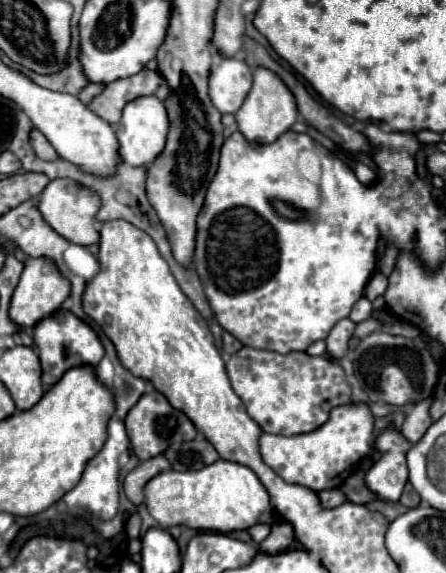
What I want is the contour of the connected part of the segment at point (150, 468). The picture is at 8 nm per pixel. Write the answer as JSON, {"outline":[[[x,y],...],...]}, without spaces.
{"outline":[[[164,455],[160,457],[152,457],[144,463],[140,463],[134,471],[130,471],[124,479],[124,493],[126,497],[134,503],[134,505],[140,505],[144,501],[144,485],[156,477],[158,473],[170,469],[170,463],[166,461]]]}

